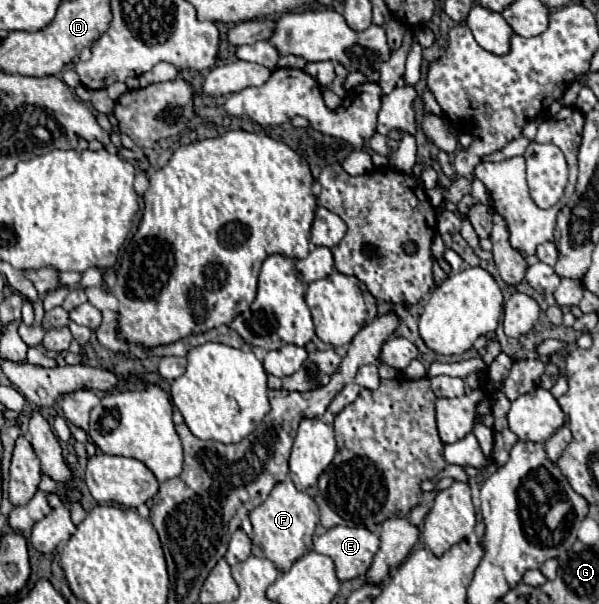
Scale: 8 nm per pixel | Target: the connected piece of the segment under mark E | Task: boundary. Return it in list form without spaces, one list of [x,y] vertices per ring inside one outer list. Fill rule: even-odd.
[[[334,526],[314,538],[314,550],[334,560],[340,582],[366,574],[378,548],[380,538],[364,526]]]

